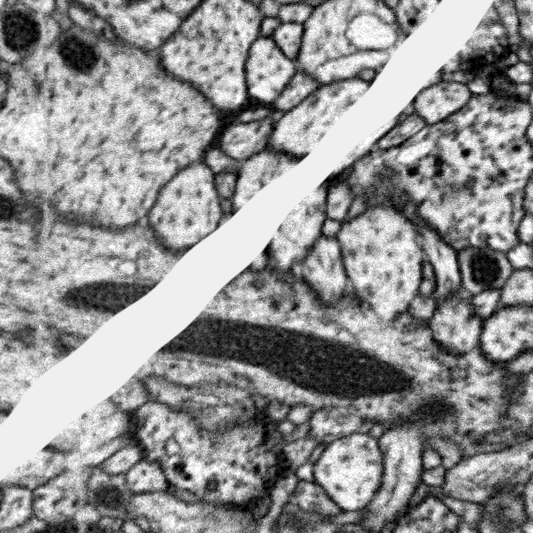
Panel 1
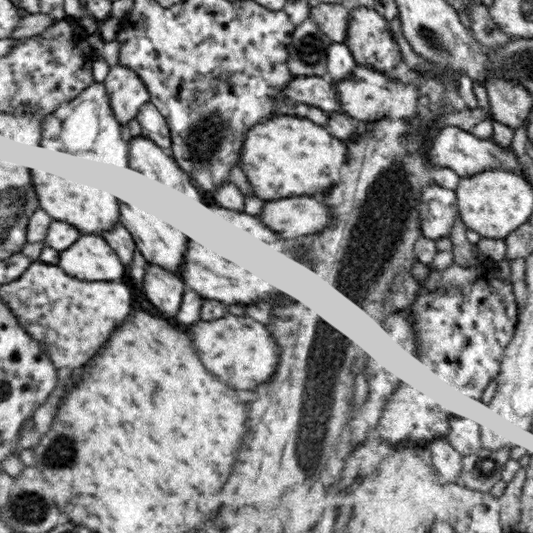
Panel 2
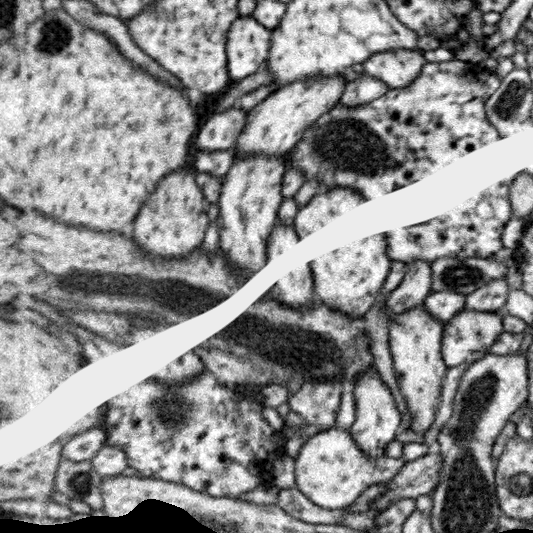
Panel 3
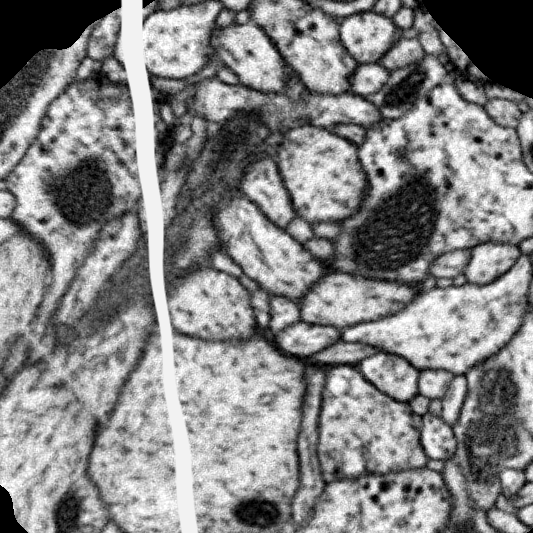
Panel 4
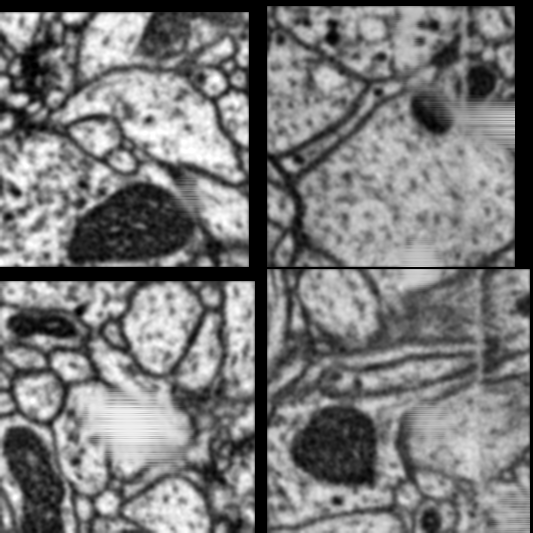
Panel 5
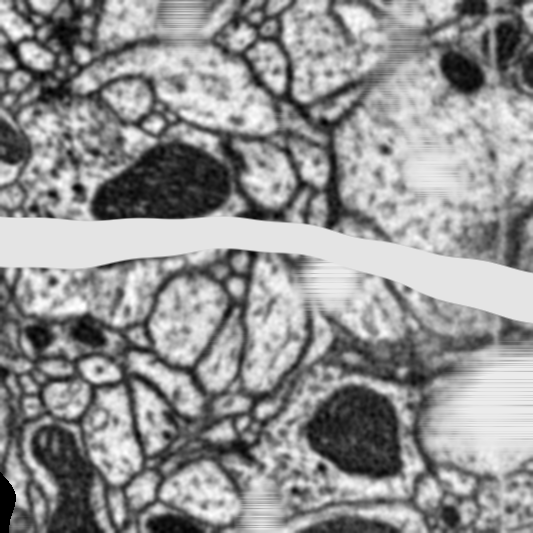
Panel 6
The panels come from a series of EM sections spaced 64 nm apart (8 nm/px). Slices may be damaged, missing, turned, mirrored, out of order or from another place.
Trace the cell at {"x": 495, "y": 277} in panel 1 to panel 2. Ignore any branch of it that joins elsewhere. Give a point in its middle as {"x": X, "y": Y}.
{"x": 308, "y": 52}

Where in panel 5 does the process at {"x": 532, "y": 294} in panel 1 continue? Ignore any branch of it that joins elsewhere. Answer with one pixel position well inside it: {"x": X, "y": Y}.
{"x": 32, "y": 361}

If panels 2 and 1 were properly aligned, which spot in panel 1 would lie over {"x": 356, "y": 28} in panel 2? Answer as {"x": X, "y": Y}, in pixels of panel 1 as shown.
{"x": 517, "y": 321}

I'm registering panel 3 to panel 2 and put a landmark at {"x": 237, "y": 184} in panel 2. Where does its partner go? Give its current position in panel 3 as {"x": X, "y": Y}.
{"x": 308, "y": 181}

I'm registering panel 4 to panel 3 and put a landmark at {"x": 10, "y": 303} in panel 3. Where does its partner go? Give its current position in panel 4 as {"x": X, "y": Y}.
{"x": 29, "y": 356}

